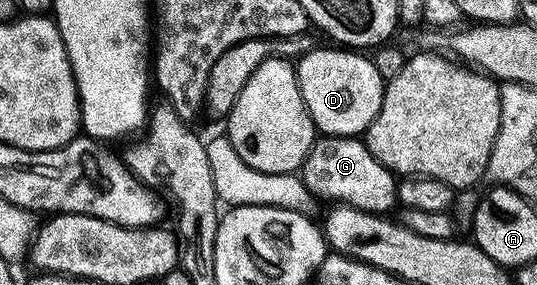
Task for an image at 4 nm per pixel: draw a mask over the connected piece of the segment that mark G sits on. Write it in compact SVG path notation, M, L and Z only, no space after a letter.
M325 137L316 142L312 152L308 156L305 166L301 170L301 178L310 192L321 198L327 199L329 203L340 203L349 205L353 209L363 210L365 213L387 215L398 208L398 178L396 174L383 167L381 163L370 153L366 142L358 138Z

